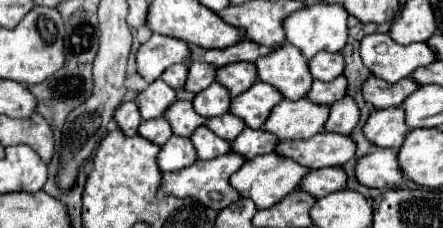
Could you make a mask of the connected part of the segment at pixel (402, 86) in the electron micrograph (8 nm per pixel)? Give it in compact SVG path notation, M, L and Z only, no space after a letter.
M369 76L361 88L363 98L373 106L373 108L393 108L401 106L403 100L417 90L417 84L411 78L403 78L395 84L383 82L381 78Z

